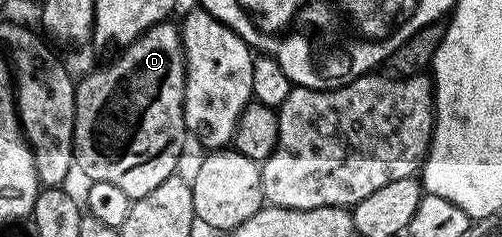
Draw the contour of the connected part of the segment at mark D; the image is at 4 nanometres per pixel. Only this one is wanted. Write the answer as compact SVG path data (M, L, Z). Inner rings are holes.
M165 19L134 39L109 65L93 71L89 77L79 78L76 86L76 118L72 155L77 170L88 176L89 182L114 183L130 198L150 195L158 183L166 183L177 172L176 164L184 153L184 44L179 24Z

